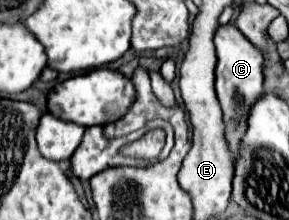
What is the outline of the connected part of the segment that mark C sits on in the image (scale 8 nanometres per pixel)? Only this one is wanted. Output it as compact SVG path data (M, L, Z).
M232 24L216 28L214 46L216 46L216 56L218 56L218 64L216 64L216 94L218 94L218 100L220 100L222 112L224 112L226 140L230 144L230 152L236 158L238 142L244 136L244 130L246 130L246 112L264 94L262 56L260 56L260 52L256 52L256 48Z

